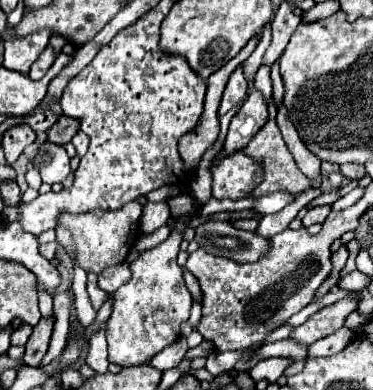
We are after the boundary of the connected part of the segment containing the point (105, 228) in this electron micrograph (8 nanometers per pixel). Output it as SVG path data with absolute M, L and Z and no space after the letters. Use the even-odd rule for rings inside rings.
M131 201L115 211L95 209L95 211L87 211L87 213L79 213L79 215L61 215L59 225L73 233L77 263L85 271L101 273L103 269L125 261L127 253L131 251L131 247L135 245L135 239L139 235L139 217L141 217L141 205L137 201Z

